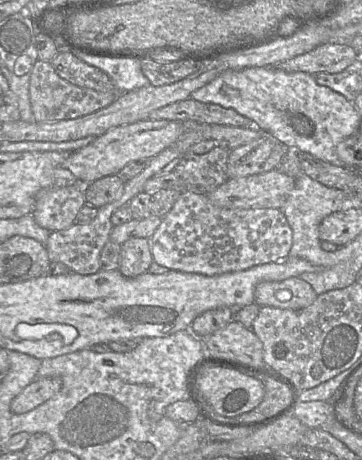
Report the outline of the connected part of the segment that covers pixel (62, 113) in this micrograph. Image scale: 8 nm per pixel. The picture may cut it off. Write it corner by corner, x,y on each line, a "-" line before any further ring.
37,60
32,68
29,81
29,98
36,122
57,122
79,118
94,113
112,104
119,96
115,92
98,92
81,88
62,79
49,62

